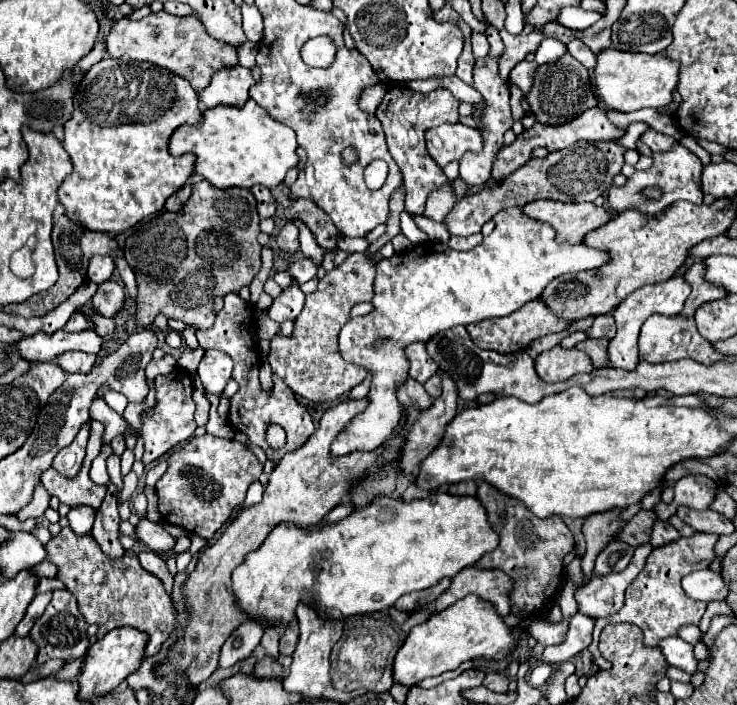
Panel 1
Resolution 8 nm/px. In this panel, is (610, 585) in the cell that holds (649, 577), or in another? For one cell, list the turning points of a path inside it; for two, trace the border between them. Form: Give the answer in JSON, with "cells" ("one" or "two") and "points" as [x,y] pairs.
{"cells":"two","points":[[595,621],[603,617],[613,616],[623,608],[626,588],[630,586],[634,578],[642,571],[646,558],[648,558],[653,548]]}

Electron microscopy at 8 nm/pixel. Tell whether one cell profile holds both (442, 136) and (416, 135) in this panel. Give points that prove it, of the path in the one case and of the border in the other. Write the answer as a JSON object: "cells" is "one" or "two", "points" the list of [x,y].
{"cells":"two","points":[[444,169],[430,156],[430,153],[426,148],[426,132],[433,127],[438,127],[444,124],[451,125],[451,123],[459,122]]}

